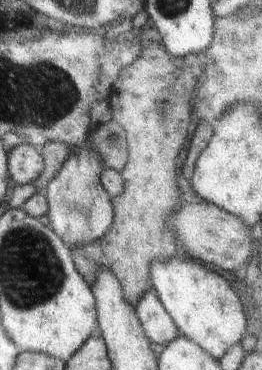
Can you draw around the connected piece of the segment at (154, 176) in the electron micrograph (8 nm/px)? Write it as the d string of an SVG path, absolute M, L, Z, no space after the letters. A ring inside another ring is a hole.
M145 27L138 32L137 42L140 46L140 55L124 65L120 69L117 80L113 83L111 93L107 97L112 113L112 120L116 121L126 132L128 145L128 161L122 171L119 171L123 183L124 191L116 197L111 197L113 205L114 223L112 227L104 233L104 237L96 241L71 244L70 253L80 275L88 284L92 284L92 279L96 277L96 269L110 269L116 279L120 281L124 299L128 303L135 305L137 301L153 289L150 269L154 261L172 257L179 251L179 242L176 238L176 231L172 229L170 221L174 213L184 205L184 198L178 187L178 176L180 171L176 161L178 153L184 143L186 143L186 129L193 118L192 93L195 92L199 82L205 75L203 60L199 55L186 57L174 57L168 49L155 27Z

